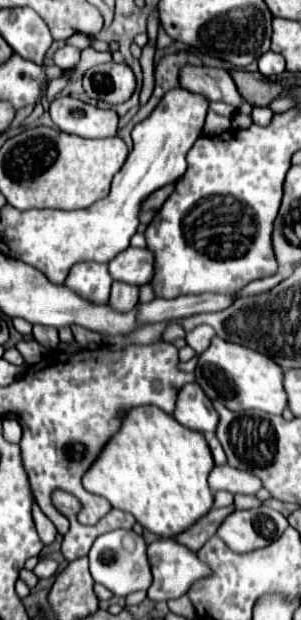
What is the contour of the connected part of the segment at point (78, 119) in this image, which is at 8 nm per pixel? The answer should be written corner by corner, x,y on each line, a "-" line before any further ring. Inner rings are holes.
58,97
50,105
50,117
60,131
78,137
114,137
118,129
118,115
114,111
98,109
72,97

